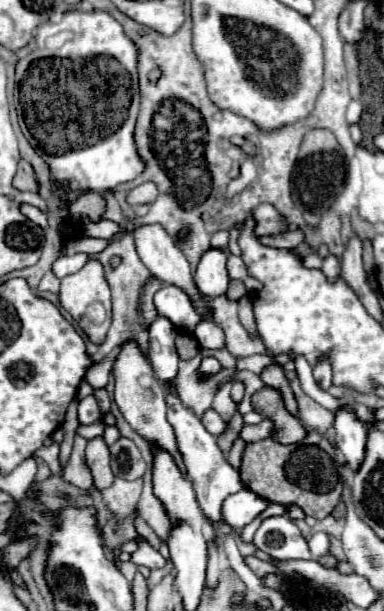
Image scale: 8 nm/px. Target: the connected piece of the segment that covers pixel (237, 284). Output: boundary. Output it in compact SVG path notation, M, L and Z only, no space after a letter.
M230 281L228 291L226 291L226 297L228 297L230 301L238 301L238 299L244 297L244 295L246 295L246 287L244 287L244 283L242 283L242 281Z

